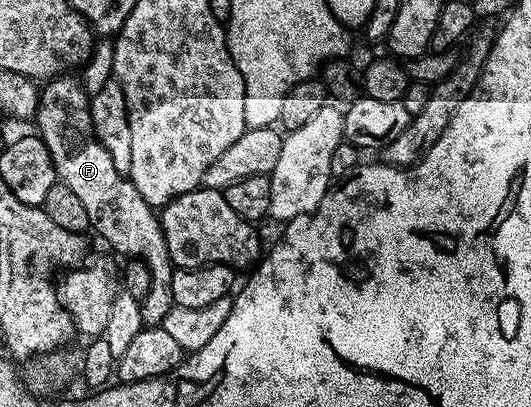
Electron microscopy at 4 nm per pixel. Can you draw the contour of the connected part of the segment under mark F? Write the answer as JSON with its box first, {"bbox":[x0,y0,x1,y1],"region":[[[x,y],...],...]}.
{"bbox":[34,75,174,327],"region":[[[63,75],[53,77],[43,84],[40,108],[34,116],[35,130],[50,153],[57,180],[64,183],[66,189],[71,189],[86,208],[91,230],[96,230],[117,251],[117,256],[132,255],[128,257],[148,264],[150,289],[140,300],[142,321],[146,327],[159,327],[174,305],[174,268],[168,257],[166,237],[160,228],[157,212],[144,200],[142,193],[134,189],[127,174],[114,169],[114,159],[96,140],[88,112],[89,92],[84,92],[84,87],[78,80]]]}

